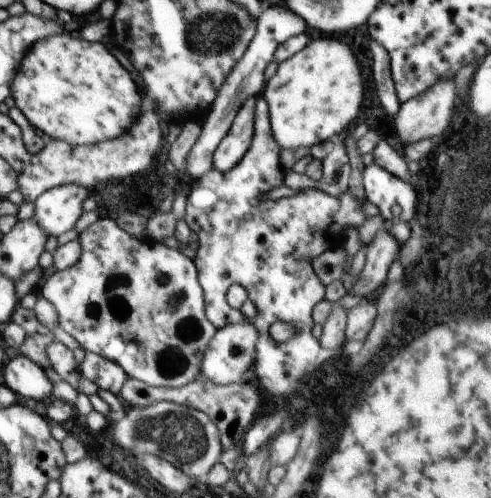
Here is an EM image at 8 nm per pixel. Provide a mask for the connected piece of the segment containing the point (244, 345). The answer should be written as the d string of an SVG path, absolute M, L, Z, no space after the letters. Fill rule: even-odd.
M244 319L242 322L227 324L215 334L210 342L207 352L203 356L202 375L219 385L239 383L242 374L252 366L256 354L256 342L259 342L259 329L254 328L252 320Z

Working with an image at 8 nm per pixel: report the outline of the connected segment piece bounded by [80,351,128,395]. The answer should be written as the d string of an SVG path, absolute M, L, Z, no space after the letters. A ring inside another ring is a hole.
M92 351L86 352L86 358L80 365L82 376L90 379L98 388L109 390L117 395L128 378L122 367Z

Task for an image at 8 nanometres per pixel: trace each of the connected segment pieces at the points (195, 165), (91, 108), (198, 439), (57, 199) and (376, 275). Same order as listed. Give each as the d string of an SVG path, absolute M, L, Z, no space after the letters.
M267 6L261 11L257 22L258 32L255 34L254 40L248 45L247 52L244 53L242 60L238 62L230 76L226 78L225 84L220 88L219 96L216 97L214 106L206 114L206 121L201 125L200 136L188 155L184 173L192 178L192 182L212 168L214 151L231 127L243 102L247 98L262 94L267 81L265 70L268 63L275 60L275 50L283 42L288 41L297 34L306 32L309 27L302 18L298 18L298 15L287 6Z
M60 33L35 42L30 52L23 58L19 72L11 86L11 96L29 120L30 124L50 138L70 145L95 145L111 141L125 135L137 121L141 113L142 98L138 86L134 88L128 70L110 54L102 41L86 42L72 38L68 33Z
M160 401L147 407L133 406L121 421L108 422L106 431L112 430L113 440L122 448L132 450L139 457L150 453L169 462L198 482L198 476L208 474L219 461L222 449L222 432L207 414L182 406L179 403Z
M79 184L58 185L54 189L47 190L36 201L35 216L33 219L43 227L50 236L60 236L69 230L74 229L74 224L82 216L82 202L90 196L91 190Z
M382 229L365 247L366 262L350 293L357 294L367 301L368 296L380 286L386 285L390 265L398 258L401 246L391 233Z

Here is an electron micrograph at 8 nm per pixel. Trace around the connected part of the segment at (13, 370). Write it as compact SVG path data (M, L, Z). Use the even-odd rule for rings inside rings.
M22 354L12 359L12 362L8 362L7 368L4 369L4 384L16 393L19 399L20 396L24 396L32 400L46 400L52 394L52 382L48 380L46 372L38 366L38 363L34 364L31 358Z

